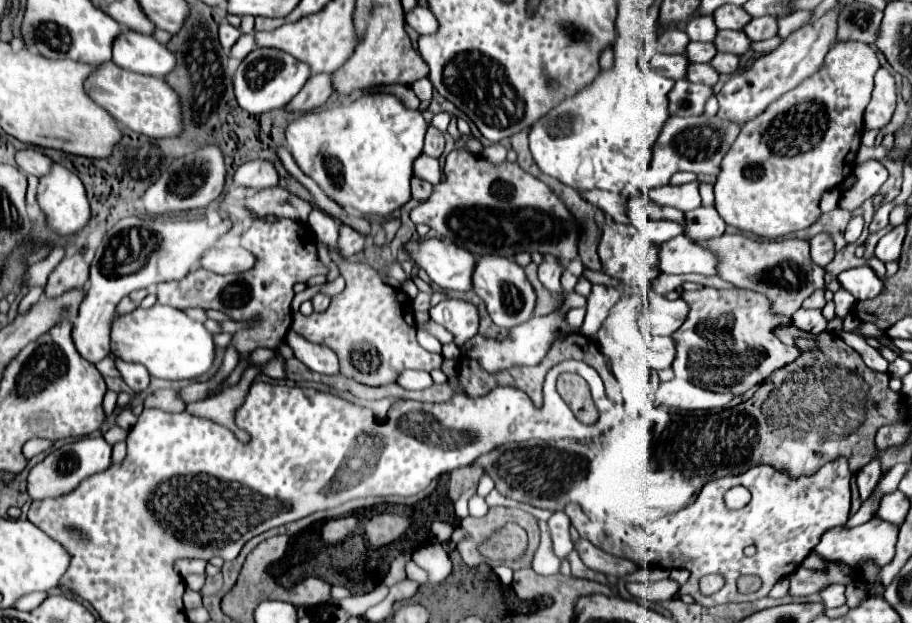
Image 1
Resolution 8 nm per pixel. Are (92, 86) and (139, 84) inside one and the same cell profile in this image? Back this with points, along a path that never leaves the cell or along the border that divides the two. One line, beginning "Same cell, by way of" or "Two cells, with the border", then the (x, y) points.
Same cell, by way of (117, 90)

